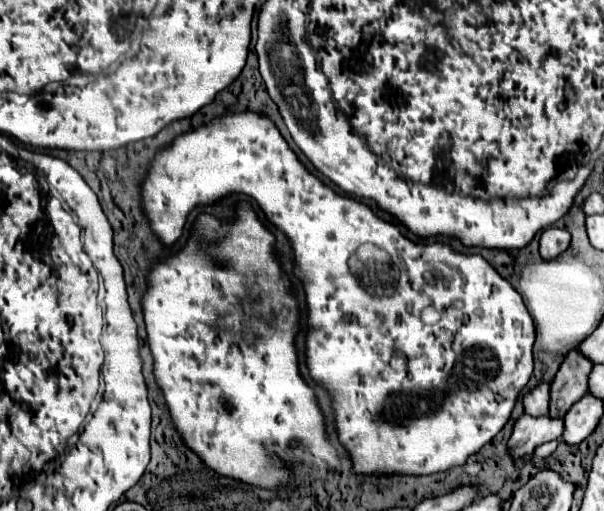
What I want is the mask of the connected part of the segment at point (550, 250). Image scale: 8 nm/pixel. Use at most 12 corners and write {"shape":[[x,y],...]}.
{"shape":[[545,228],[539,254],[551,260],[569,248],[567,230]]}

